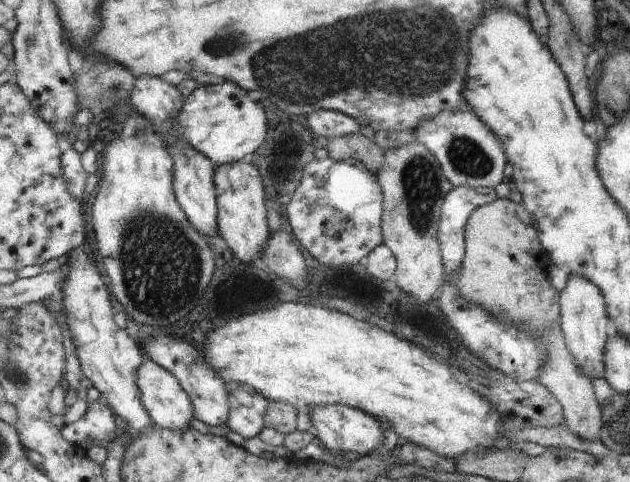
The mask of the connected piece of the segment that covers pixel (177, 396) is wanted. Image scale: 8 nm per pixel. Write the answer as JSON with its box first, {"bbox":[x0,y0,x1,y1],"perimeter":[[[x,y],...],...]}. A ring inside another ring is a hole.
{"bbox":[137,360,195,431],"perimeter":[[[146,360],[138,371],[137,384],[138,389],[141,389],[142,403],[157,425],[172,431],[183,431],[189,427],[190,421],[195,418],[194,402],[171,371],[166,371],[158,362]]]}

